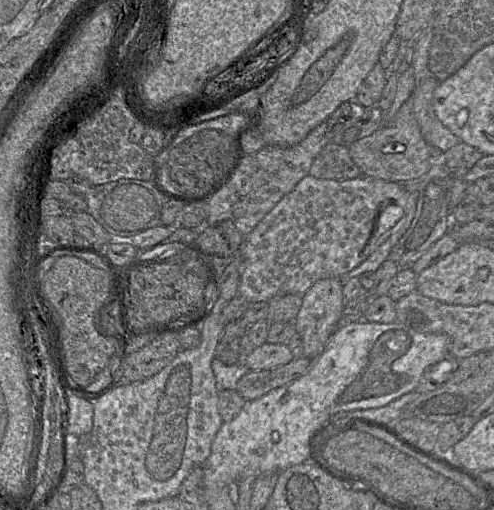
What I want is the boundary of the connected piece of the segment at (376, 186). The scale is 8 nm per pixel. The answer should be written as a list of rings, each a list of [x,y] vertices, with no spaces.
[[[305,176],[294,189],[286,194],[274,207],[268,212],[262,220],[254,227],[252,231],[244,235],[244,239],[240,246],[242,257],[242,273],[238,288],[238,294],[243,296],[248,302],[269,302],[271,299],[287,294],[303,295],[316,281],[326,278],[340,278],[357,267],[364,261],[376,247],[376,234],[383,235],[392,229],[397,222],[407,212],[407,204],[410,193],[403,187],[401,183],[385,181],[370,176],[360,176],[348,180],[330,180],[320,179],[311,176]]]

